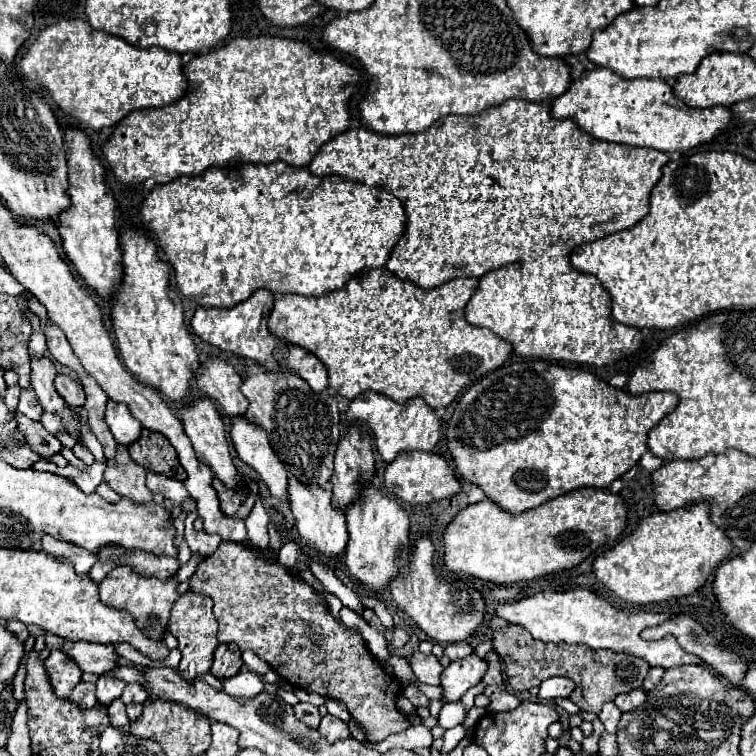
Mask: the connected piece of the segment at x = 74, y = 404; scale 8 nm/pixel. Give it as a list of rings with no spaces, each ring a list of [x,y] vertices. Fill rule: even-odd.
[[[56,374],[54,378],[54,388],[58,390],[58,394],[66,400],[66,404],[70,408],[80,408],[84,406],[84,392],[82,392],[82,386],[70,378],[70,376],[64,376],[64,374]]]

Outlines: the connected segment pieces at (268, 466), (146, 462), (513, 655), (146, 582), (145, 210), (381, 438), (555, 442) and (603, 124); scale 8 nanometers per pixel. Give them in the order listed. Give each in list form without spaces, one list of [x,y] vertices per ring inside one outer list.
[[[236,416],[232,420],[230,438],[238,458],[260,474],[270,494],[276,498],[284,498],[288,488],[288,474],[274,454],[266,432],[256,424],[248,422],[244,416]]]
[[[142,430],[140,438],[128,446],[128,452],[130,452],[130,458],[140,466],[144,466],[146,470],[154,470],[158,474],[178,478],[178,480],[186,478],[186,472],[180,466],[174,448],[158,432]]]
[[[508,624],[506,628],[496,630],[492,642],[504,662],[506,682],[514,692],[524,692],[532,686],[540,686],[546,678],[552,676],[564,676],[576,682],[576,688],[569,699],[582,710],[594,714],[598,714],[602,706],[614,700],[618,694],[640,688],[644,676],[650,670],[644,658],[626,652],[592,650],[584,644],[542,644],[534,640],[530,632],[518,628],[516,624]]]
[[[116,566],[102,582],[100,582],[100,600],[112,608],[120,608],[130,612],[136,618],[136,624],[142,632],[148,632],[150,638],[160,640],[162,630],[168,624],[172,604],[180,598],[178,580],[158,580],[140,576],[132,566]]]
[[[274,162],[274,164],[238,164],[238,166],[226,166],[226,168],[208,168],[200,176],[180,176],[168,184],[158,184],[154,190],[146,196],[140,208],[140,216],[150,232],[156,234],[160,246],[164,248],[168,262],[174,266],[176,272],[176,284],[180,292],[186,298],[192,298],[200,306],[234,306],[250,298],[252,292],[260,288],[280,292],[292,292],[292,294],[306,294],[306,296],[322,296],[334,290],[340,290],[352,276],[358,272],[366,272],[372,268],[384,268],[386,260],[390,258],[390,252],[394,250],[396,242],[406,230],[406,212],[402,202],[392,196],[388,190],[380,186],[368,186],[364,182],[338,178],[338,176],[314,176],[308,168],[296,168],[288,166],[286,162]]]
[[[366,392],[352,400],[346,416],[350,420],[360,420],[370,424],[376,440],[378,440],[378,452],[384,462],[392,462],[398,452],[432,452],[434,446],[442,440],[442,420],[436,416],[436,412],[424,402],[424,398],[410,398],[406,404],[398,404],[382,394]]]
[[[528,360],[528,362],[512,362],[512,364],[504,364],[502,368],[490,372],[488,376],[484,376],[482,380],[478,380],[476,384],[472,384],[468,388],[468,392],[458,400],[456,410],[446,426],[446,440],[448,440],[448,450],[452,454],[452,460],[456,464],[458,476],[464,482],[476,484],[480,486],[486,496],[490,500],[494,500],[498,506],[502,506],[504,510],[510,510],[512,514],[520,514],[524,510],[536,508],[552,498],[558,498],[566,492],[584,488],[584,486],[594,486],[594,488],[608,488],[616,478],[620,478],[624,472],[628,472],[632,466],[638,464],[638,460],[642,458],[644,452],[648,452],[646,446],[646,438],[650,428],[654,428],[664,416],[668,416],[674,408],[678,406],[678,396],[672,392],[650,392],[650,394],[640,394],[634,396],[624,388],[614,388],[608,382],[596,378],[594,374],[590,374],[588,370],[580,368],[580,366],[566,366],[566,364],[558,364],[558,362],[548,362],[548,360]]]
[[[594,68],[590,72],[584,72],[582,78],[576,78],[572,82],[572,88],[564,94],[558,96],[552,102],[552,116],[554,118],[572,118],[582,130],[586,130],[590,136],[598,140],[608,140],[616,144],[626,144],[626,146],[644,146],[644,148],[656,148],[662,152],[686,152],[694,146],[700,146],[704,142],[714,140],[722,132],[728,132],[734,124],[734,116],[730,114],[732,110],[726,106],[712,106],[706,110],[696,110],[686,106],[680,98],[674,96],[672,86],[666,84],[662,78],[632,78],[626,80],[614,70],[608,68]]]

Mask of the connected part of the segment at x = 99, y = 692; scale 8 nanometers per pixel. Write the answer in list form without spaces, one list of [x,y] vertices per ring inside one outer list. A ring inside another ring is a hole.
[[[110,674],[100,676],[98,682],[96,682],[96,696],[98,696],[98,702],[100,702],[102,706],[108,706],[112,700],[120,698],[124,686],[126,686],[126,682],[120,680],[120,678],[114,678],[114,676],[110,676]]]

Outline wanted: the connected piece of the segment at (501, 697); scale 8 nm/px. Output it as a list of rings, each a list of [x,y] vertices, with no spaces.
[[[488,686],[484,694],[490,698],[490,706],[488,706],[490,712],[510,712],[520,706],[520,700],[508,688]]]

